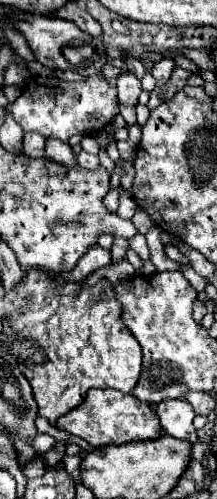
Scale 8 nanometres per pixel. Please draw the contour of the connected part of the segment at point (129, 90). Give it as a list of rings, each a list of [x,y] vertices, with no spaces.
[[[126,73],[126,77],[118,79],[118,99],[126,107],[136,107],[138,95],[140,95],[140,79],[132,73]]]

